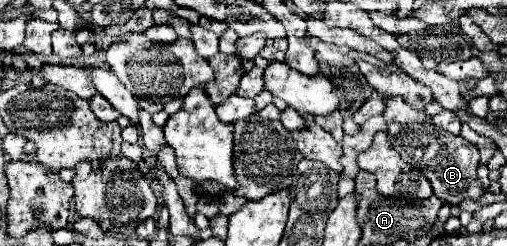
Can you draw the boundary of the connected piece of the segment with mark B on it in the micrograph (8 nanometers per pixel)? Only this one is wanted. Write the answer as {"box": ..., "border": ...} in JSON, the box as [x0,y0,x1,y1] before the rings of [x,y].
{"box":[384,96,484,204],"border":[[[400,96],[386,98],[384,120],[388,124],[388,136],[392,146],[402,154],[402,158],[416,166],[432,184],[434,194],[448,204],[458,204],[464,198],[480,200],[484,196],[484,186],[476,176],[476,168],[480,164],[480,152],[474,144],[464,140],[462,136],[448,134],[432,124],[426,114],[412,110]]]}

